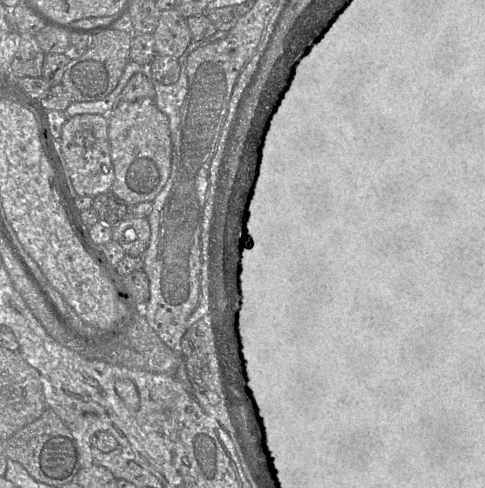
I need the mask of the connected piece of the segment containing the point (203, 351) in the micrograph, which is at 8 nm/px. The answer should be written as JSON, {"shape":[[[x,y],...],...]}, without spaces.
{"shape":[[[210,315],[203,316],[187,330],[182,339],[182,350],[187,375],[192,385],[192,395],[203,411],[210,417],[216,419],[222,428],[228,433],[234,443],[239,459],[243,458],[239,443],[225,408],[225,399],[214,347]]]}

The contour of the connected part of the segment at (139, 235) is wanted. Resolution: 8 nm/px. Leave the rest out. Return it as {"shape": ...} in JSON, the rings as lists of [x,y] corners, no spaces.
{"shape":[[[127,215],[112,229],[112,240],[132,257],[142,257],[151,239],[151,228],[147,217]]]}

